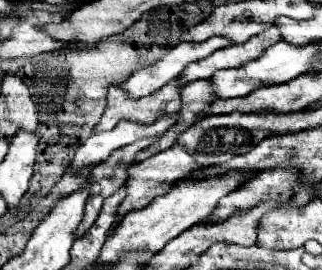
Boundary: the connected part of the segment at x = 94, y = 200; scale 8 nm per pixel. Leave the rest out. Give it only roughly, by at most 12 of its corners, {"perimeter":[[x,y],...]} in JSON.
{"perimeter":[[159,137],[125,145],[95,165],[81,223],[85,233],[103,201],[127,183],[135,155]]}

